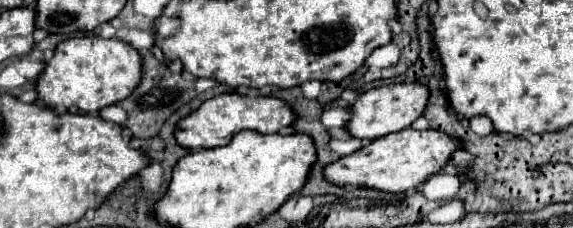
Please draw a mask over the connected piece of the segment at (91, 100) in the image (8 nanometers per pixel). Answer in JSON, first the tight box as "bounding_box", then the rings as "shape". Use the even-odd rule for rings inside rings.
{"bounding_box":[34,36,142,114],"shape":[[[100,36],[66,38],[54,48],[54,56],[46,60],[34,90],[38,92],[38,100],[50,108],[68,110],[76,106],[84,114],[96,114],[100,108],[130,96],[134,84],[138,84],[138,76],[142,76],[142,60],[128,42],[116,38],[104,40]]]}

